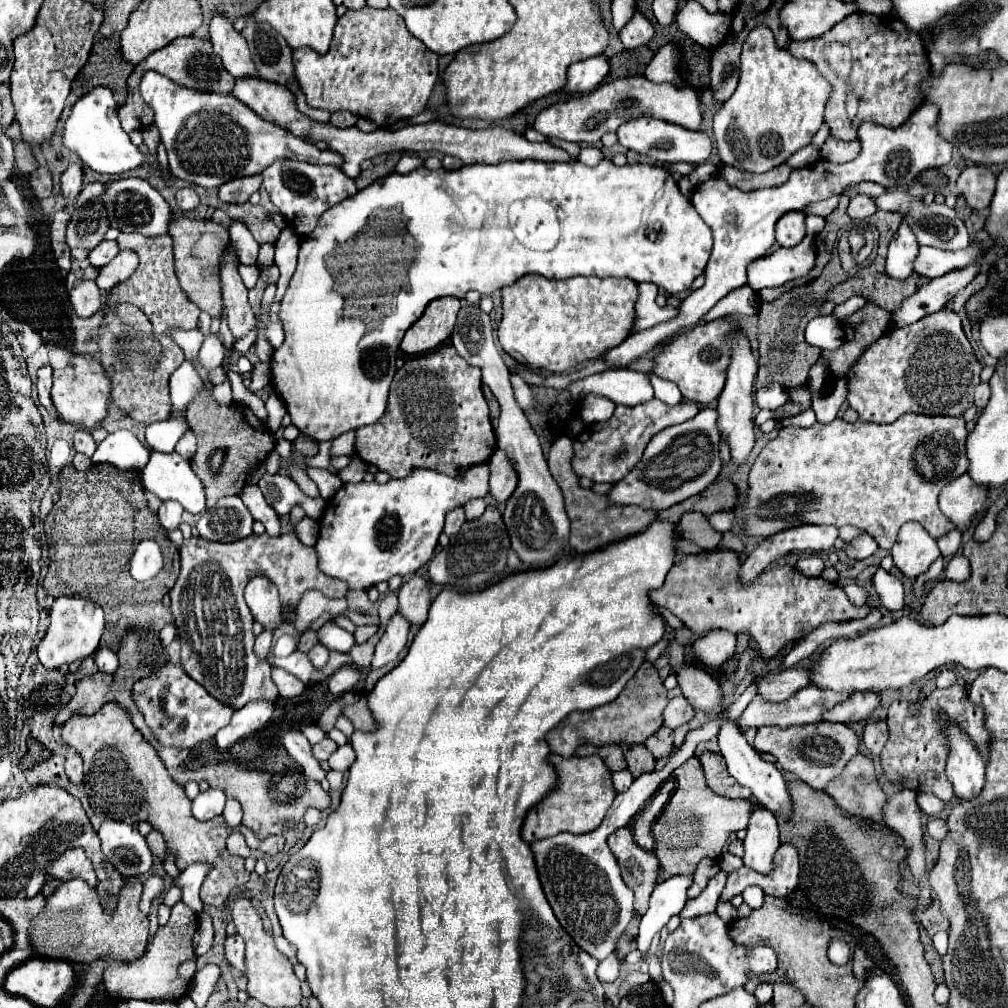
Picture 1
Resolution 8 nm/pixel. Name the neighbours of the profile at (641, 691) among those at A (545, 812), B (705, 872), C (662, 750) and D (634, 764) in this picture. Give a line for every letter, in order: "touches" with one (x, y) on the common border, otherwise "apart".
A: touches (562, 755)
B: apart
C: touches (651, 734)
D: touches (631, 744)

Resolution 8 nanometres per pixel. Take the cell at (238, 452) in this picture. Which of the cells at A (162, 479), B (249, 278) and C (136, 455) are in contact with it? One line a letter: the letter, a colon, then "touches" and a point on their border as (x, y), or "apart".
A: touches (201, 483)
B: apart
C: apart

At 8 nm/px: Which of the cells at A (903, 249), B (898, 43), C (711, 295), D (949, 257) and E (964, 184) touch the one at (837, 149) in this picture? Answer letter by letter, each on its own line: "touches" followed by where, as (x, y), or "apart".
A: apart
B: touches (842, 139)
C: touches (846, 161)
D: apart
E: apart

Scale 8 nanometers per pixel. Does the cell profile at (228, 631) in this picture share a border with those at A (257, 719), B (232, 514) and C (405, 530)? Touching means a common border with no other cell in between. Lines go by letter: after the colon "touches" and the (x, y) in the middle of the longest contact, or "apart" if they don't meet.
A: touches (253, 700)
B: touches (222, 541)
C: touches (329, 575)

